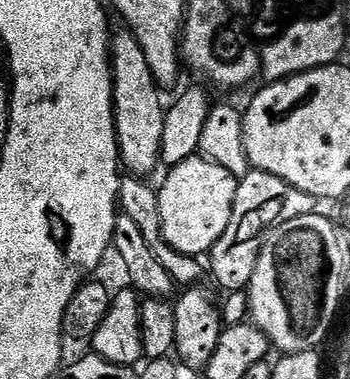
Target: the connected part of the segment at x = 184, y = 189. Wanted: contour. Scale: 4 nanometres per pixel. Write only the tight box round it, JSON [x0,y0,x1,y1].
[159,157,237,257]

